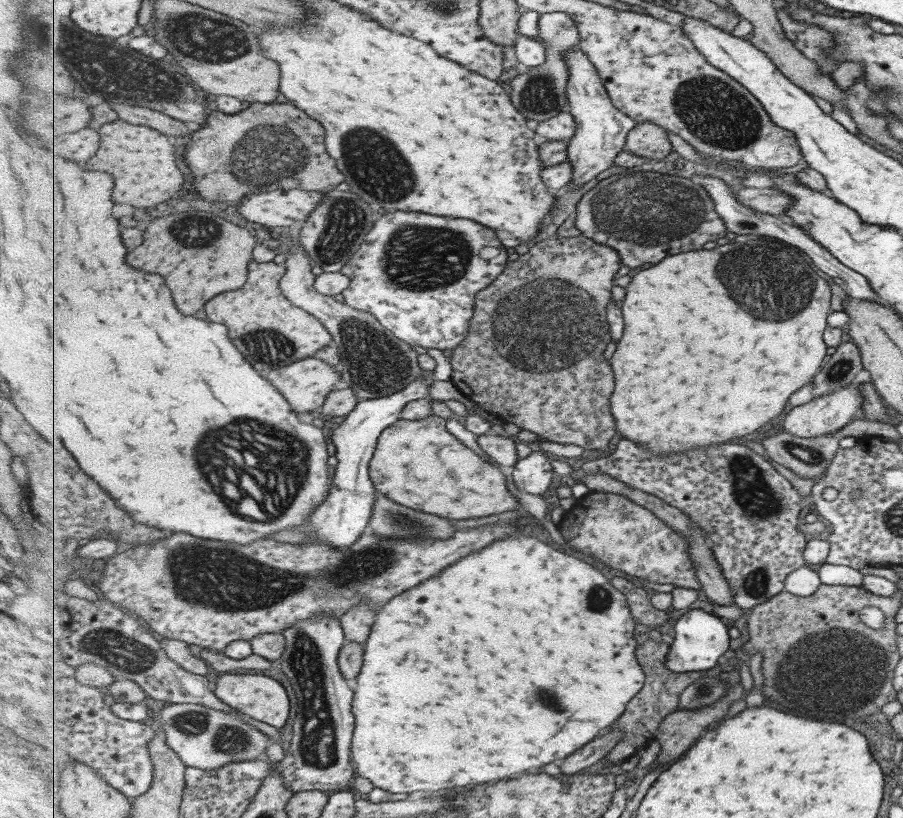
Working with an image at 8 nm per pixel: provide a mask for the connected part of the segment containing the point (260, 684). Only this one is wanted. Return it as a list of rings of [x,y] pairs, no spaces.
[[[231,672],[216,676],[216,689],[214,693],[225,704],[229,704],[238,711],[247,714],[249,717],[265,722],[275,727],[281,728],[289,720],[289,696],[287,690],[283,688],[281,682],[273,680],[269,676],[257,676],[257,674],[247,674],[246,672]]]

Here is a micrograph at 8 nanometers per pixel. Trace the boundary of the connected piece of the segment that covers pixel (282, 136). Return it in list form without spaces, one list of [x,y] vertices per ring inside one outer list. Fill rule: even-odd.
[[[291,102],[252,103],[243,111],[233,114],[225,114],[219,110],[211,111],[206,123],[193,134],[193,140],[185,152],[185,162],[189,164],[191,170],[199,170],[199,174],[203,176],[207,174],[213,174],[213,178],[215,174],[219,176],[219,182],[211,182],[211,178],[195,178],[193,186],[204,200],[237,201],[239,206],[241,198],[245,198],[251,192],[267,192],[279,188],[329,192],[335,190],[341,182],[346,182],[346,175],[339,170],[338,162],[330,155],[325,142],[325,128]]]

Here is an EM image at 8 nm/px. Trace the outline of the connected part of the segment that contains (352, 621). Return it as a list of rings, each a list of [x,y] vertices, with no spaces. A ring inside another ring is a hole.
[[[359,605],[352,608],[347,614],[341,618],[342,627],[346,631],[346,642],[360,642],[365,644],[365,640],[369,638],[371,634],[371,628],[375,624],[375,610],[377,608],[371,608],[375,605]]]

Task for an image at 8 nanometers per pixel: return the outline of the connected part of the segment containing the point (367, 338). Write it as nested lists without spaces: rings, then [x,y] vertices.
[[[294,242],[285,261],[286,273],[283,278],[283,294],[295,302],[295,306],[311,312],[330,331],[334,343],[339,349],[342,361],[342,379],[348,383],[355,395],[363,401],[391,397],[402,392],[422,375],[419,354],[413,346],[393,335],[374,314],[351,308],[338,302],[333,296],[321,294],[315,290],[316,276],[313,274],[312,260],[300,242]]]

